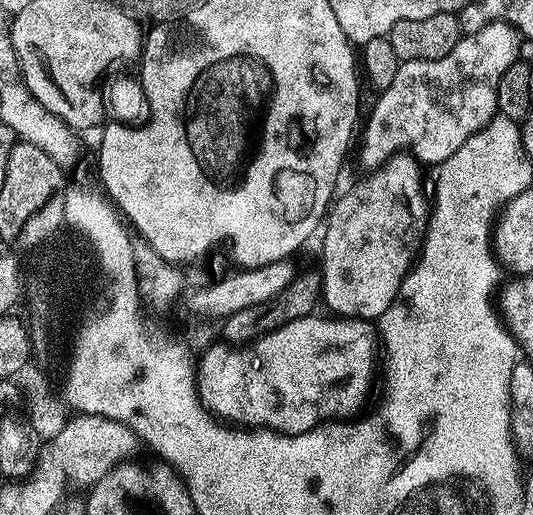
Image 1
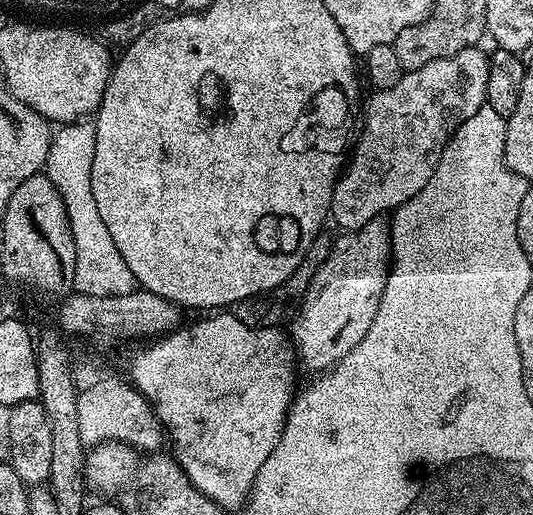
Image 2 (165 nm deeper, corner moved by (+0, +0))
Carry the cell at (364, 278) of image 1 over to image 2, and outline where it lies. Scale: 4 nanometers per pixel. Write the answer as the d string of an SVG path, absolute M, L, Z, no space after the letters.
M387 219L371 220L366 222L366 226L345 231L333 239L326 262L318 266L306 294L290 320L293 349L298 353L299 363L304 363L312 374L331 369L332 365L350 354L350 350L354 350L354 346L358 346L362 338L366 338L366 330L370 330L370 322L374 322L374 314L378 314L378 302L382 302L382 290L386 290L386 278L391 266L392 230Z

